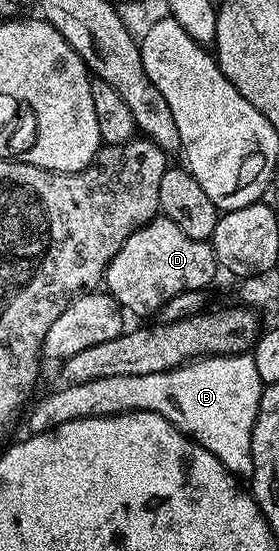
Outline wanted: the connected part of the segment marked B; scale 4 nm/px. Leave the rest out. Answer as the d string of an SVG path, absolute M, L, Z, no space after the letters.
M252 353L218 354L198 358L173 370L143 376L111 376L105 378L105 386L101 386L101 380L93 380L87 384L64 385L60 389L41 399L30 414L28 429L32 433L41 433L75 419L121 414L124 410L150 410L166 418L173 427L188 434L194 442L201 443L201 446L215 455L234 476L249 476L253 473L251 432L255 416L259 412L263 383L259 380L259 371L255 368Z

